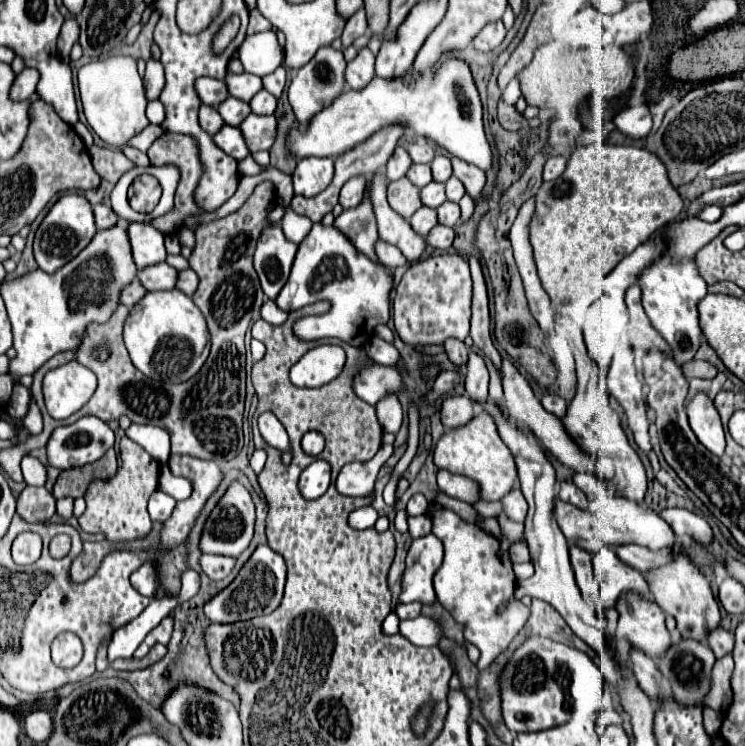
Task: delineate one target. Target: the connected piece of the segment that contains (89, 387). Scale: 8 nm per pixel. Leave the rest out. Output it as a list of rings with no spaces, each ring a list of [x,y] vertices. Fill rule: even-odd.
[[[66,363],[46,373],[44,401],[54,419],[66,419],[82,409],[96,391],[96,375],[80,363]]]

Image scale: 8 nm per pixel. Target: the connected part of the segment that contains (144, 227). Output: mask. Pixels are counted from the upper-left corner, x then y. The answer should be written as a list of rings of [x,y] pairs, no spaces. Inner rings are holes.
[[[130,223],[128,239],[134,255],[136,267],[144,269],[152,263],[162,263],[166,259],[164,235],[154,229],[150,223]]]

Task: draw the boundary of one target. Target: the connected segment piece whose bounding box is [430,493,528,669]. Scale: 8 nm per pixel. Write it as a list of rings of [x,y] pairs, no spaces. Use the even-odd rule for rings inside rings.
[[[436,493],[434,501],[446,507],[434,509],[430,513],[432,533],[444,543],[444,561],[442,569],[434,575],[434,591],[454,621],[464,625],[464,639],[480,649],[476,667],[486,669],[524,627],[528,619],[528,607],[514,599],[516,577],[514,573],[506,573],[506,567],[500,559],[498,539],[478,527],[482,517],[476,513],[476,509],[444,493]],[[450,509],[458,509],[458,515],[454,515]]]

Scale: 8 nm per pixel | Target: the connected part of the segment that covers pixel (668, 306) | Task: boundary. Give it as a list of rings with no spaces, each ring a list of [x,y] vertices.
[[[686,217],[682,221],[670,223],[660,231],[660,237],[666,241],[666,249],[660,257],[640,273],[642,305],[652,321],[654,329],[666,339],[672,349],[672,357],[678,365],[694,359],[700,347],[700,327],[698,327],[698,301],[706,295],[706,283],[700,279],[696,267],[696,253],[712,241],[724,229],[722,221],[706,223],[698,217]]]

